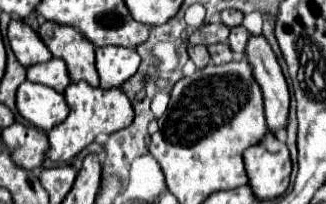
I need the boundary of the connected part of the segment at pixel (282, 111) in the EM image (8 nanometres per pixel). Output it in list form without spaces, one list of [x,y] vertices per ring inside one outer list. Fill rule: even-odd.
[[[256,35],[248,41],[246,47],[248,61],[252,63],[252,71],[256,81],[264,93],[264,107],[266,107],[266,123],[272,133],[286,129],[288,125],[288,109],[290,109],[290,93],[284,73],[276,61],[274,51],[270,49],[268,41],[262,35]]]

